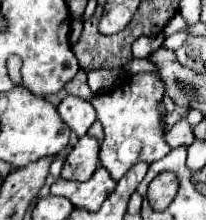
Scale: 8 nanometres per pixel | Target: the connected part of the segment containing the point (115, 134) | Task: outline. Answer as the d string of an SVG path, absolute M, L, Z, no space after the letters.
M148 73L132 75L112 93L98 93L98 95L92 97L90 103L96 109L96 117L104 127L104 141L102 141L102 147L100 147L100 163L102 163L102 167L108 169L108 173L114 181L118 181L128 171L128 167L131 167L134 163L154 161L156 157L166 155L166 147L162 147L162 141L164 141L164 119L162 119L162 113L160 113L160 101L162 99L164 99L162 81L156 75L148 75Z

